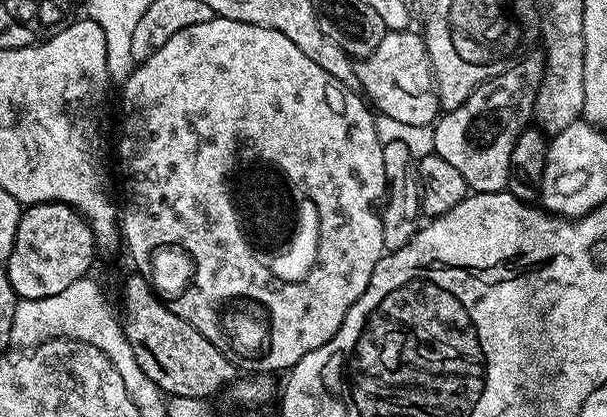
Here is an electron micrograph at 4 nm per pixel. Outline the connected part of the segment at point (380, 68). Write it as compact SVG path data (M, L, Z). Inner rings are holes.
M416 30L386 31L383 41L379 43L379 49L368 55L366 59L356 64L357 76L361 82L360 90L364 98L380 114L387 117L395 117L395 121L404 121L407 125L430 126L438 118L439 104L437 102L437 89L433 85L433 70L429 64L429 54L425 48L424 38L415 33Z

